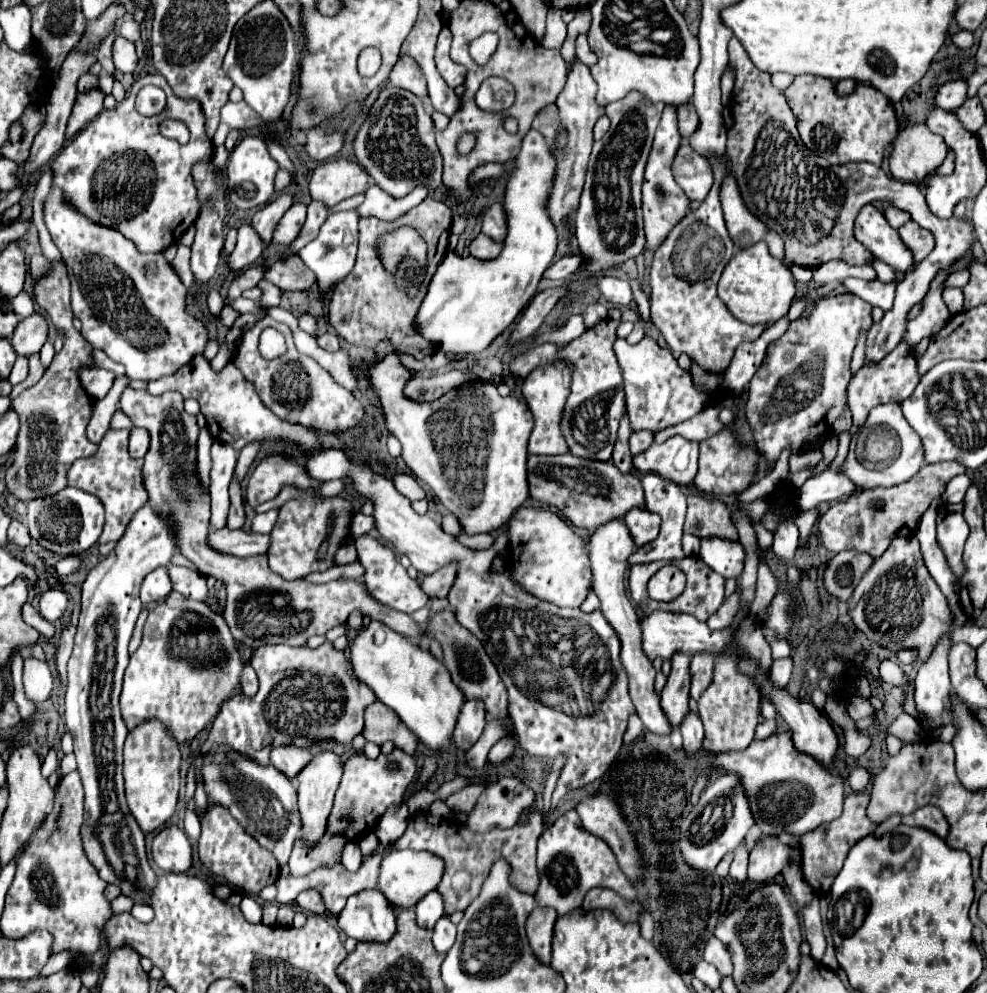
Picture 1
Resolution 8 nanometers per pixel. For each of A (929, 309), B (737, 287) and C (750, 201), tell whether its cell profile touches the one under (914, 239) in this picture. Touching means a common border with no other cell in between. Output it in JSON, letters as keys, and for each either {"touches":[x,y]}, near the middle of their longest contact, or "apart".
{"A":"apart","B":"apart","C":{"touches":[931,233]}}

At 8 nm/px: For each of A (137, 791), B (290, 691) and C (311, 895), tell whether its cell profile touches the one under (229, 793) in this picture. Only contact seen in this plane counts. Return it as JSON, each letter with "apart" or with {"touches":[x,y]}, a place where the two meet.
{"A":"apart","B":{"touches":[239,755]},"C":"apart"}

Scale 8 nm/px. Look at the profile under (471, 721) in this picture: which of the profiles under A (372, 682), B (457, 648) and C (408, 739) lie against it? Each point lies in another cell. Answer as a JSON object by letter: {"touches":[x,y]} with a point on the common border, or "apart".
{"A":{"touches":[455,722]},"B":{"touches":[483,706]},"C":"apart"}

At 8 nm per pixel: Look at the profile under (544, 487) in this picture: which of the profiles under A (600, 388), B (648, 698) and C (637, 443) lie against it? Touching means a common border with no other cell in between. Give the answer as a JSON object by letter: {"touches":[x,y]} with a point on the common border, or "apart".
{"A":{"touches":[587,458]},"B":{"touches":[609,522]},"C":"apart"}

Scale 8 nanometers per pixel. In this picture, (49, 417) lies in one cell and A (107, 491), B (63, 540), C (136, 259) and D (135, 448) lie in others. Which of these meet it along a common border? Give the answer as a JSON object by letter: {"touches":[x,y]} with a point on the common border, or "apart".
{"A":{"touches":[75,460]},"B":{"touches":[46,496]},"C":{"touches":[85,339]},"D":"apart"}

